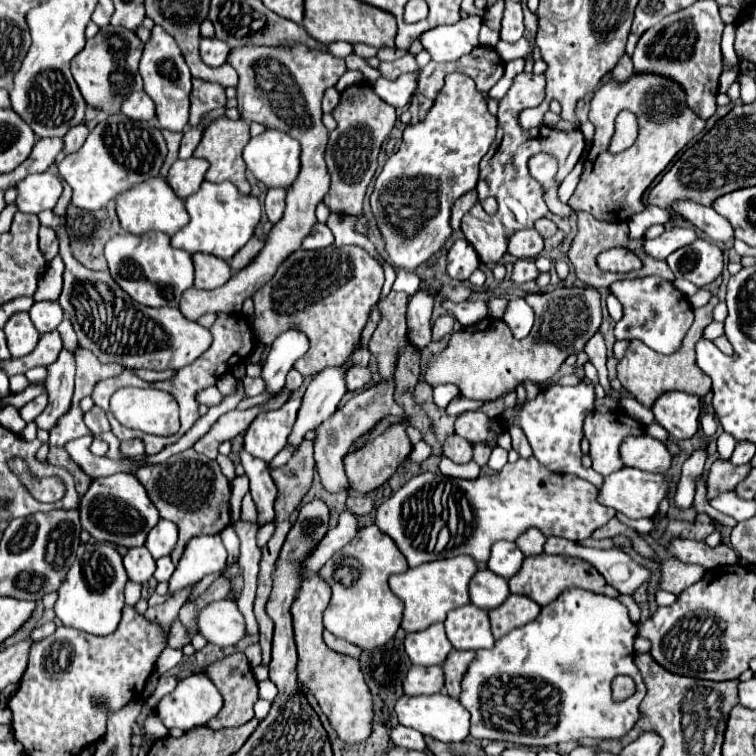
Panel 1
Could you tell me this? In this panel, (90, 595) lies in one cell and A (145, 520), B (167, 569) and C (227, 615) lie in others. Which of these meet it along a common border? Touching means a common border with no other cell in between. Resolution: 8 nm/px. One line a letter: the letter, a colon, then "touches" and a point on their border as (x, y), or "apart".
A: touches (103, 541)
B: apart
C: apart

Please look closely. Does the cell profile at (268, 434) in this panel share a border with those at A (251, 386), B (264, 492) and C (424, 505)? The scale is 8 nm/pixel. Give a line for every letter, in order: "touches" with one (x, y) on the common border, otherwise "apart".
A: apart
B: touches (254, 455)
C: apart

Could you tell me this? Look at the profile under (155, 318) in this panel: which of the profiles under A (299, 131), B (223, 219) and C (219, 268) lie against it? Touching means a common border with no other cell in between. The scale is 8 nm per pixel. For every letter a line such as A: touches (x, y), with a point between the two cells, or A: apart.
A: touches (184, 316)
B: apart
C: apart

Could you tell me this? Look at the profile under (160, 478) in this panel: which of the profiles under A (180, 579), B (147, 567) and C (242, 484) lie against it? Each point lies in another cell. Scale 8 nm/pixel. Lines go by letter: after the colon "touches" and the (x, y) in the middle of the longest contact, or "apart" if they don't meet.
A: touches (190, 540)
B: apart
C: touches (229, 503)

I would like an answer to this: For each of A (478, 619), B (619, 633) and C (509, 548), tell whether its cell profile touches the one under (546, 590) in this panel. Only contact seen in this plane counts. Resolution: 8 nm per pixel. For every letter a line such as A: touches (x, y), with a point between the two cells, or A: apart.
A: apart
B: touches (582, 589)
C: touches (518, 568)

